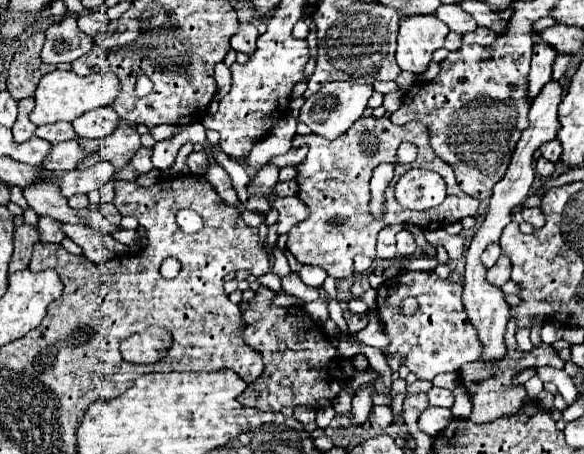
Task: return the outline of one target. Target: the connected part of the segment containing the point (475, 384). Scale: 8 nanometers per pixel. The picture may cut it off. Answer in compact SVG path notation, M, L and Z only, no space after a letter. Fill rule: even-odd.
M540 344L538 348L532 348L530 352L520 352L520 350L508 350L506 356L500 362L470 362L462 366L460 370L460 382L468 390L472 398L472 414L470 420L476 424L482 422L492 422L500 418L502 414L514 414L514 410L520 410L526 398L524 386L516 384L516 376L530 366L556 366L564 368L564 360L558 358L556 350L550 344ZM508 354L514 354L508 356Z

